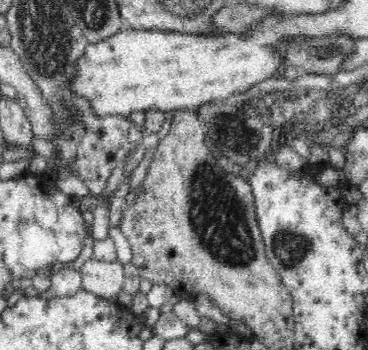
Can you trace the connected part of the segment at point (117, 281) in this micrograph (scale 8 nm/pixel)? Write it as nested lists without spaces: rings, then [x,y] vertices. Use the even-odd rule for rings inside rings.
[[[93,256],[80,266],[82,289],[113,300],[123,288],[123,264],[97,260]]]

